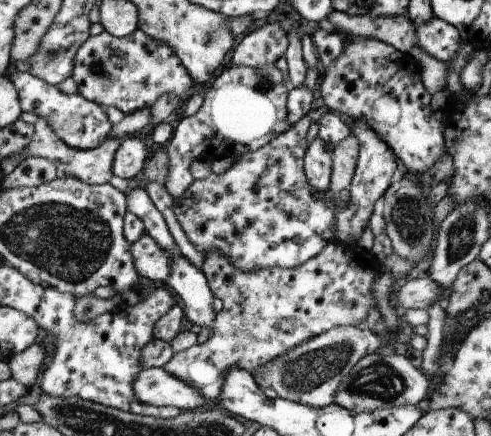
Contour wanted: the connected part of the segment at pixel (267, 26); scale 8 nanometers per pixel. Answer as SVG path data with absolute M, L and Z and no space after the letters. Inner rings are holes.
M277 22L265 23L241 37L231 53L229 64L257 66L273 64L284 55L288 46L286 30Z

